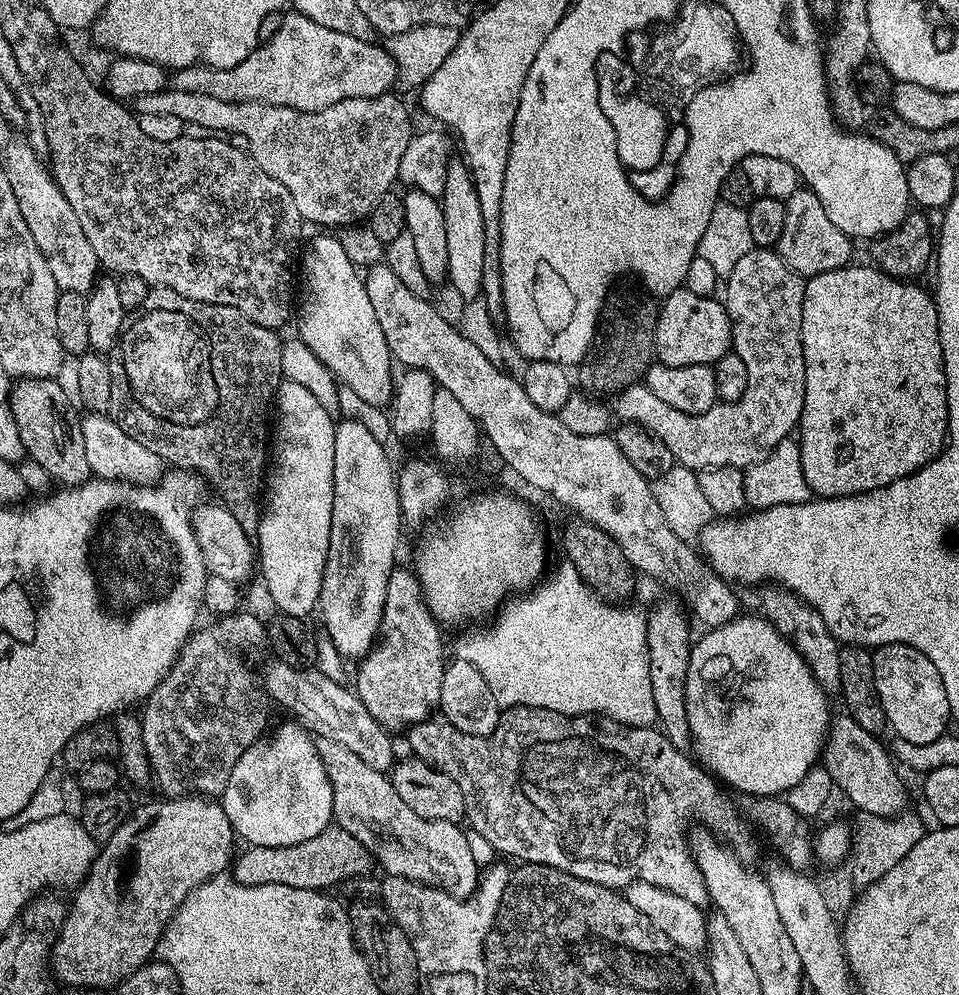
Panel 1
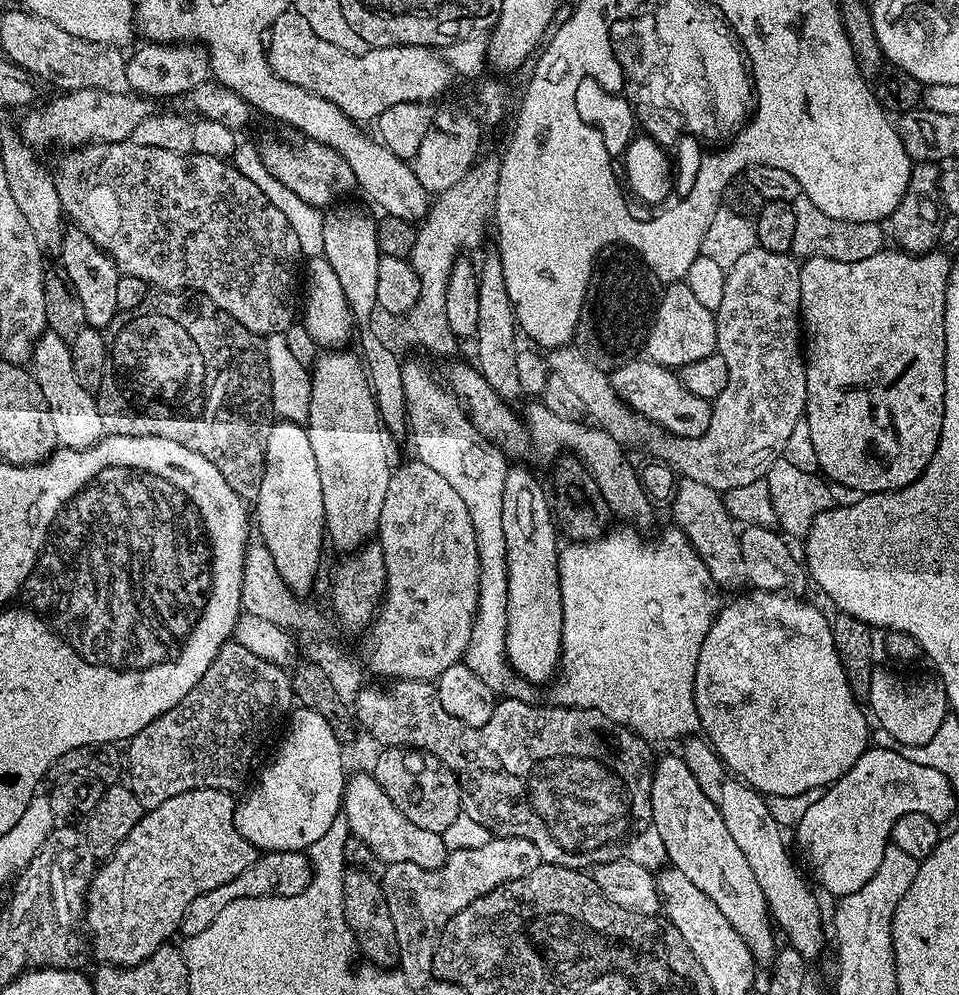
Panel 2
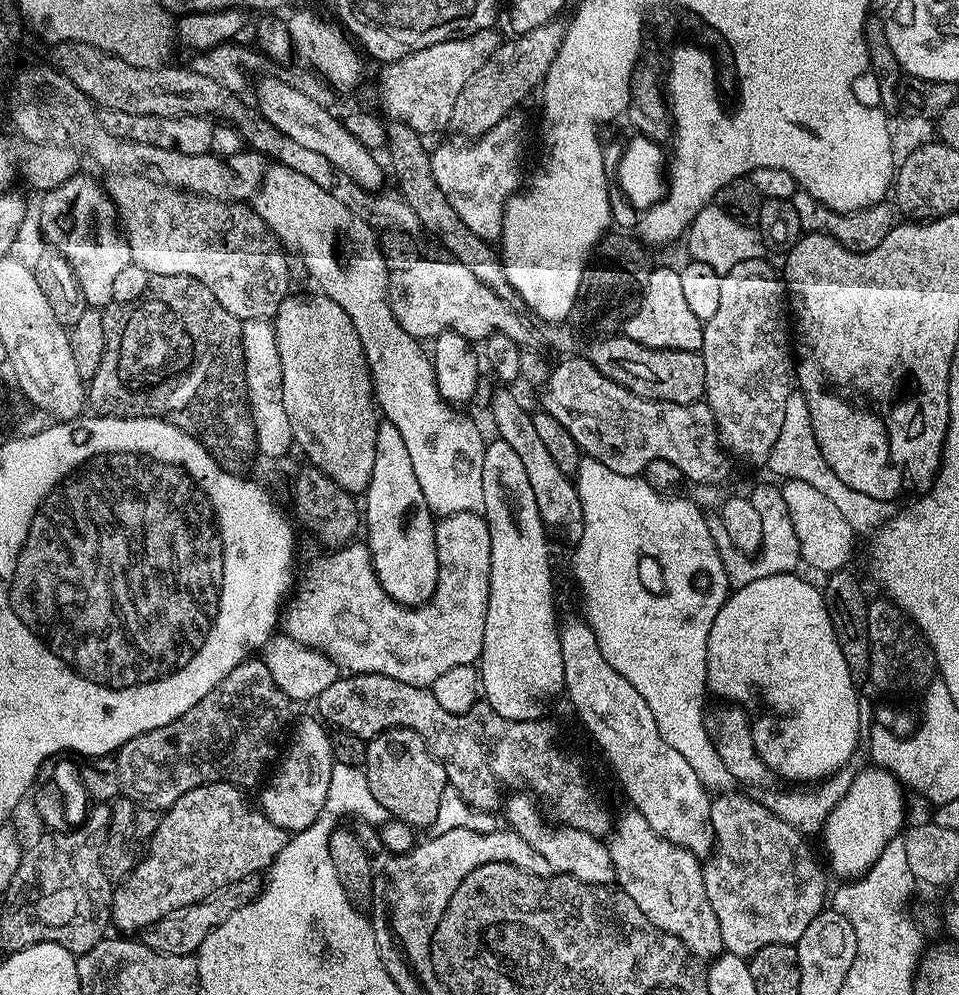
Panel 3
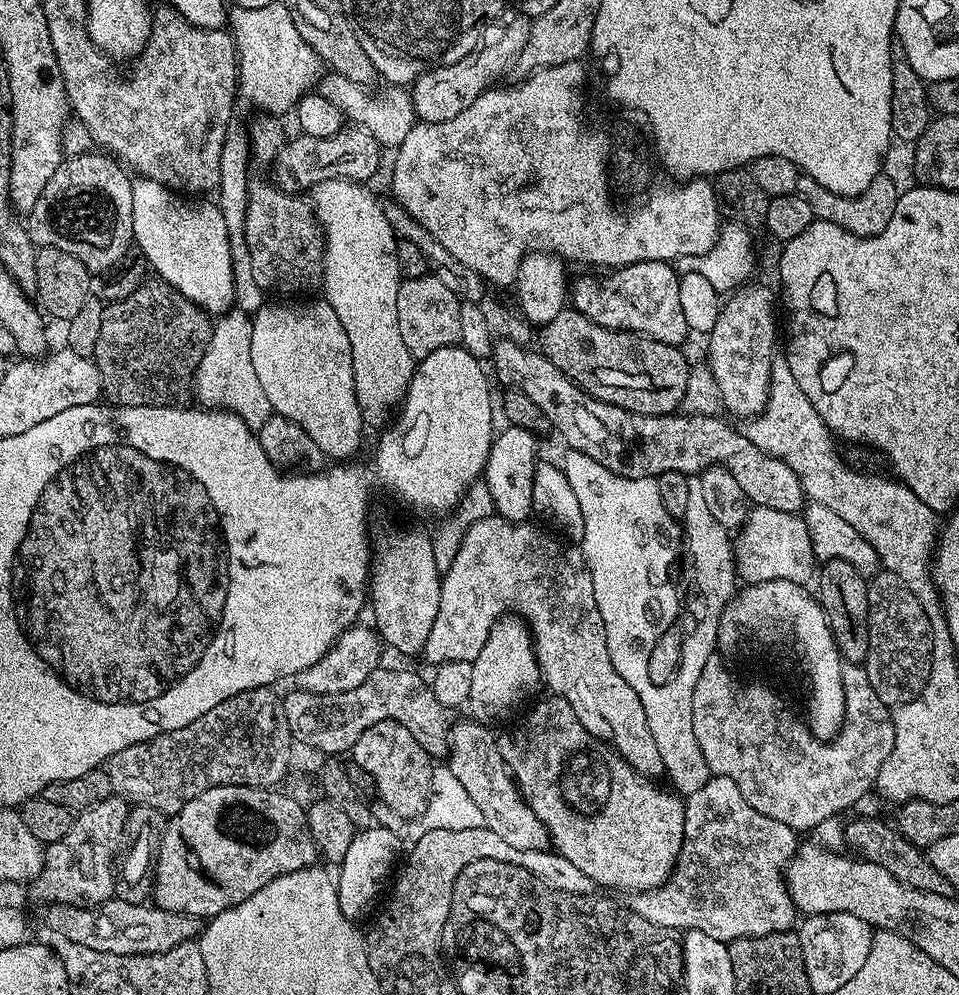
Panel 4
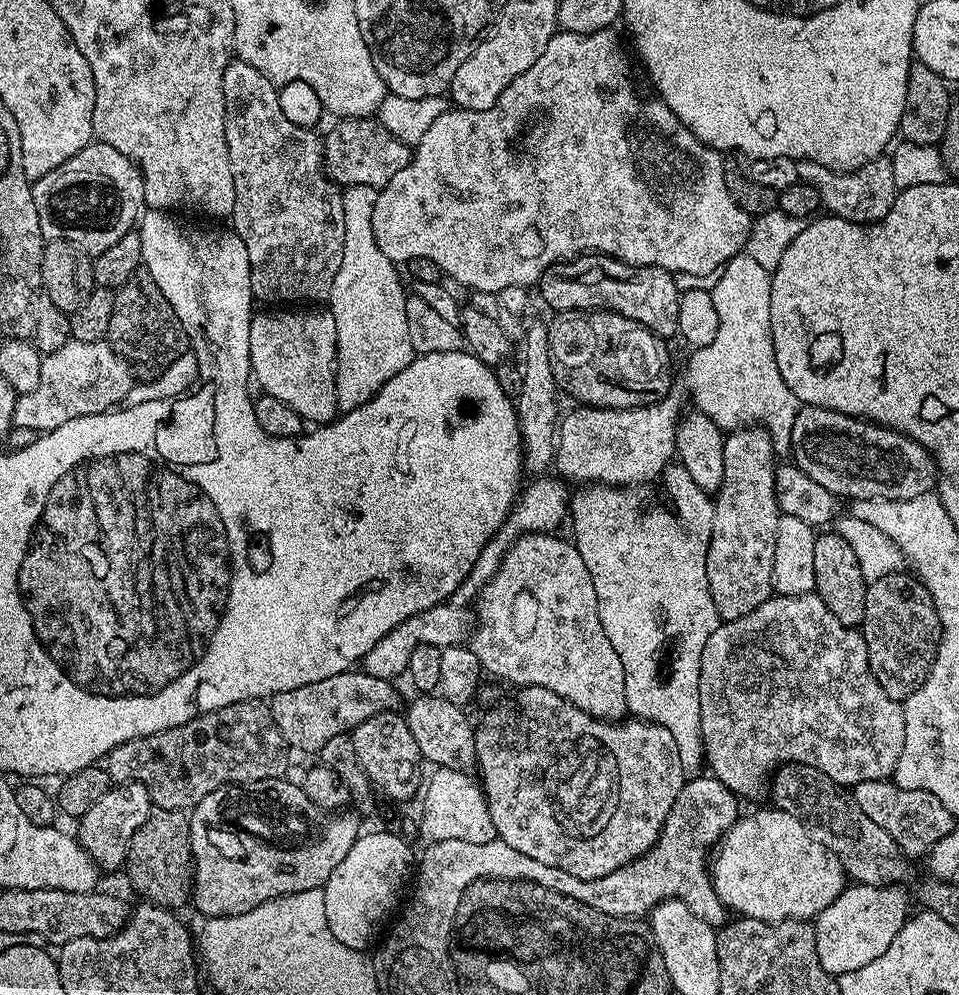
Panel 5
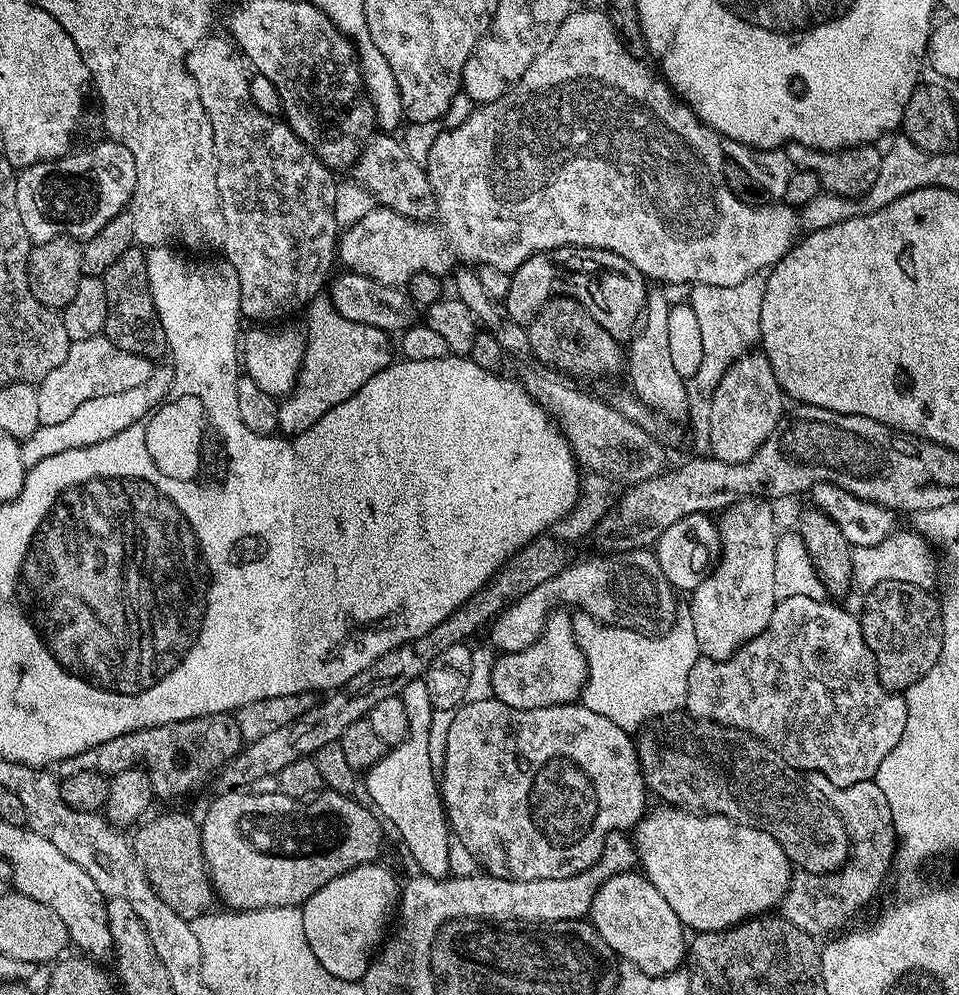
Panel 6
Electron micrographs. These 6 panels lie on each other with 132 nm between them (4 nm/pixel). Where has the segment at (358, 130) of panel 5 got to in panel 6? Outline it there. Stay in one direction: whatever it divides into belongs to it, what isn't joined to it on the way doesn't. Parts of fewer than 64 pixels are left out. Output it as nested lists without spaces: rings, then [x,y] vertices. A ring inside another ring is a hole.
[[[373,134],[364,141],[354,165],[354,180],[372,195],[377,205],[394,210],[411,220],[431,221],[436,215],[436,199],[425,165],[414,162],[408,149],[395,135]]]

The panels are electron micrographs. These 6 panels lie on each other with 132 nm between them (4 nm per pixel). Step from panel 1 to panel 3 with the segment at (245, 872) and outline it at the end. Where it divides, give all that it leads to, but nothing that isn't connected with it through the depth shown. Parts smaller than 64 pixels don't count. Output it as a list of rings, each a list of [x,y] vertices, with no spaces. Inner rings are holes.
[[[259,875],[247,876],[233,884],[222,886],[218,890],[206,894],[206,898],[202,898],[182,910],[174,910],[166,918],[145,928],[142,933],[142,943],[150,950],[162,954],[193,955],[202,946],[202,942],[206,942],[206,938],[210,938],[210,934],[214,934],[214,930],[218,930],[218,926],[222,926],[222,922],[226,922],[226,918],[230,918],[230,914],[234,914],[234,910],[242,910],[242,906],[249,904],[255,896],[260,895],[261,891],[262,880]]]

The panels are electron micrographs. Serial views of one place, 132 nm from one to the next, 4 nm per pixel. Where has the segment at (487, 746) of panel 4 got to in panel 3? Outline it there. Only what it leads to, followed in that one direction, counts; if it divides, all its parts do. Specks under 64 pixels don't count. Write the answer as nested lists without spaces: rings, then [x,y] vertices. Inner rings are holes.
[[[523,795],[512,796],[509,800],[507,797],[503,801],[503,819],[508,819],[507,827],[511,831],[517,832],[527,844],[534,846],[534,850],[538,850],[538,854],[542,854],[542,858],[546,858],[546,862],[550,862],[553,873],[572,876],[576,880],[581,880],[583,884],[608,886],[615,881],[612,859],[608,857],[608,847],[601,837],[591,836],[589,832],[584,832],[580,828],[567,826],[551,828],[550,825],[544,824],[543,818],[540,817],[541,805],[531,795]]]

